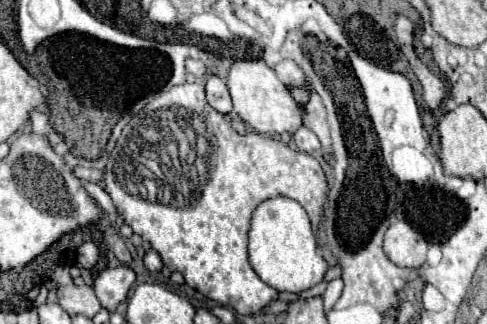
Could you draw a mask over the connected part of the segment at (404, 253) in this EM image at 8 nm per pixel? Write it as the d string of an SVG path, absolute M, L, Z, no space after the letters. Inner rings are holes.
M398 220L386 230L384 252L394 264L416 268L426 262L428 242L406 220Z

